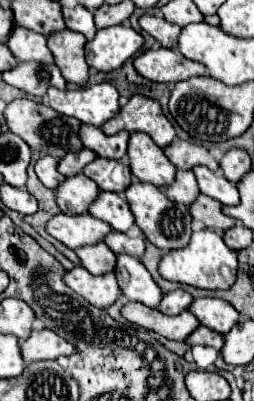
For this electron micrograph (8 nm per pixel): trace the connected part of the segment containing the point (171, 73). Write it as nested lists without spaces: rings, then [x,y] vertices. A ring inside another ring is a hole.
[[[165,47],[149,49],[137,55],[133,61],[133,67],[141,77],[155,83],[177,83],[187,77],[207,75],[207,67],[203,67],[201,63],[189,61],[181,53]]]

